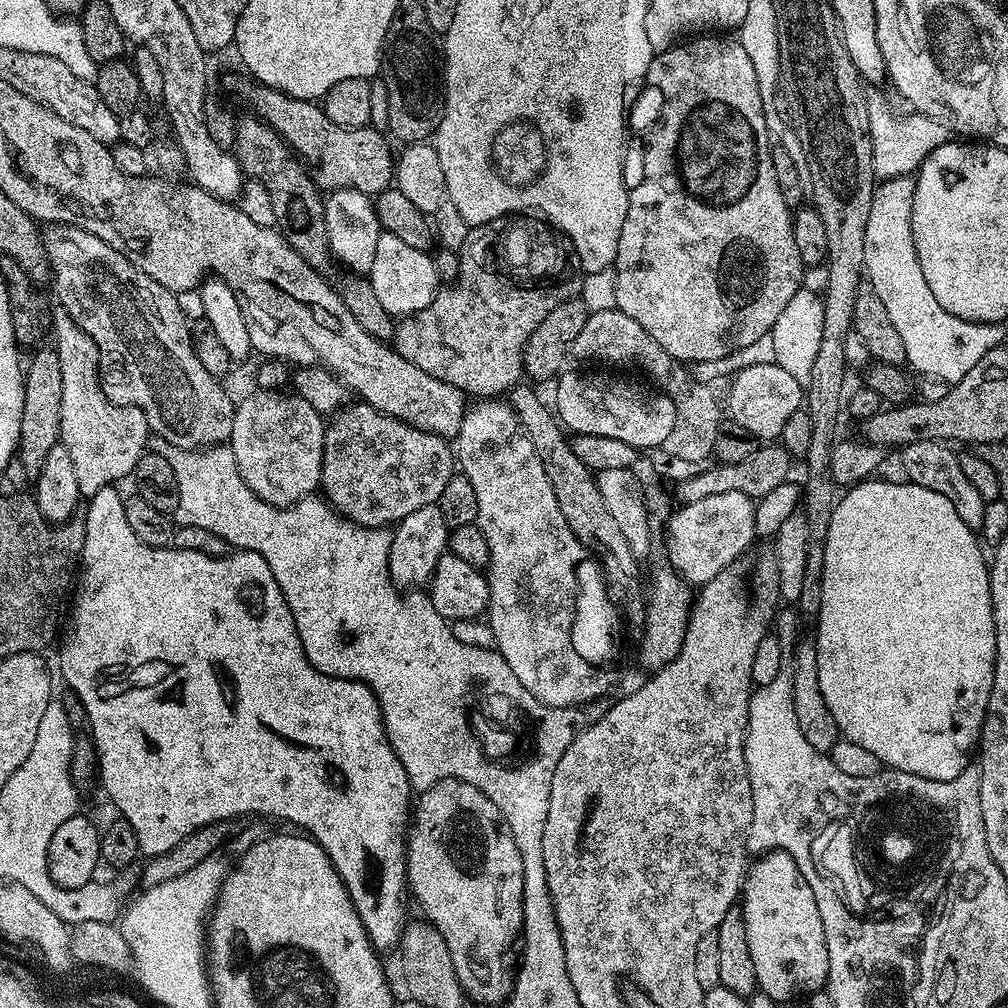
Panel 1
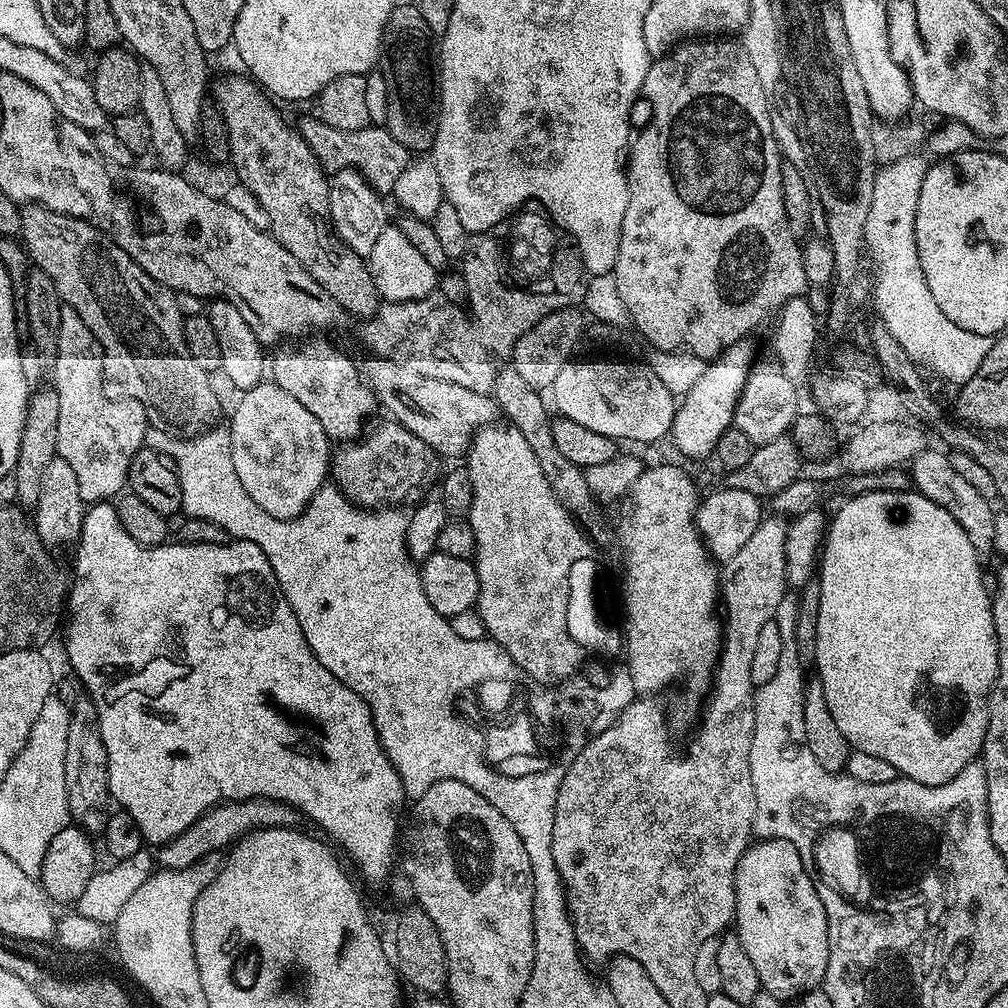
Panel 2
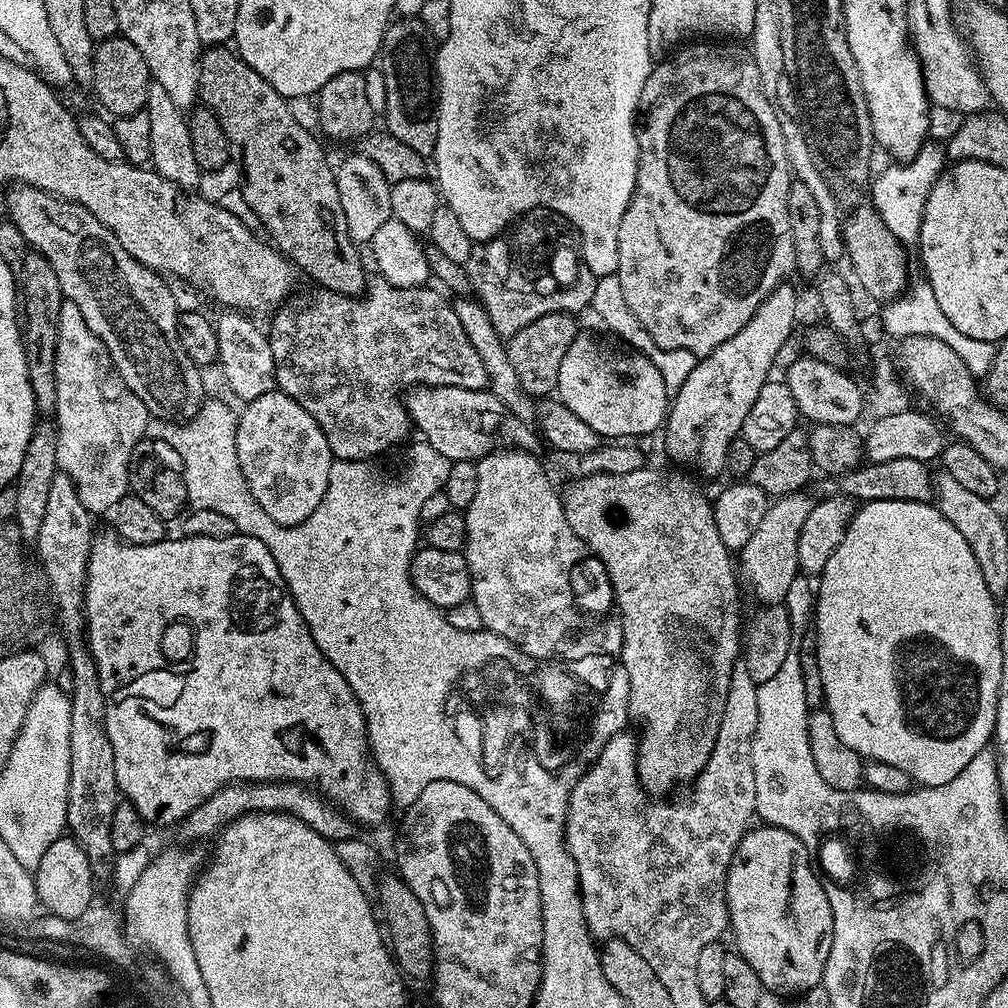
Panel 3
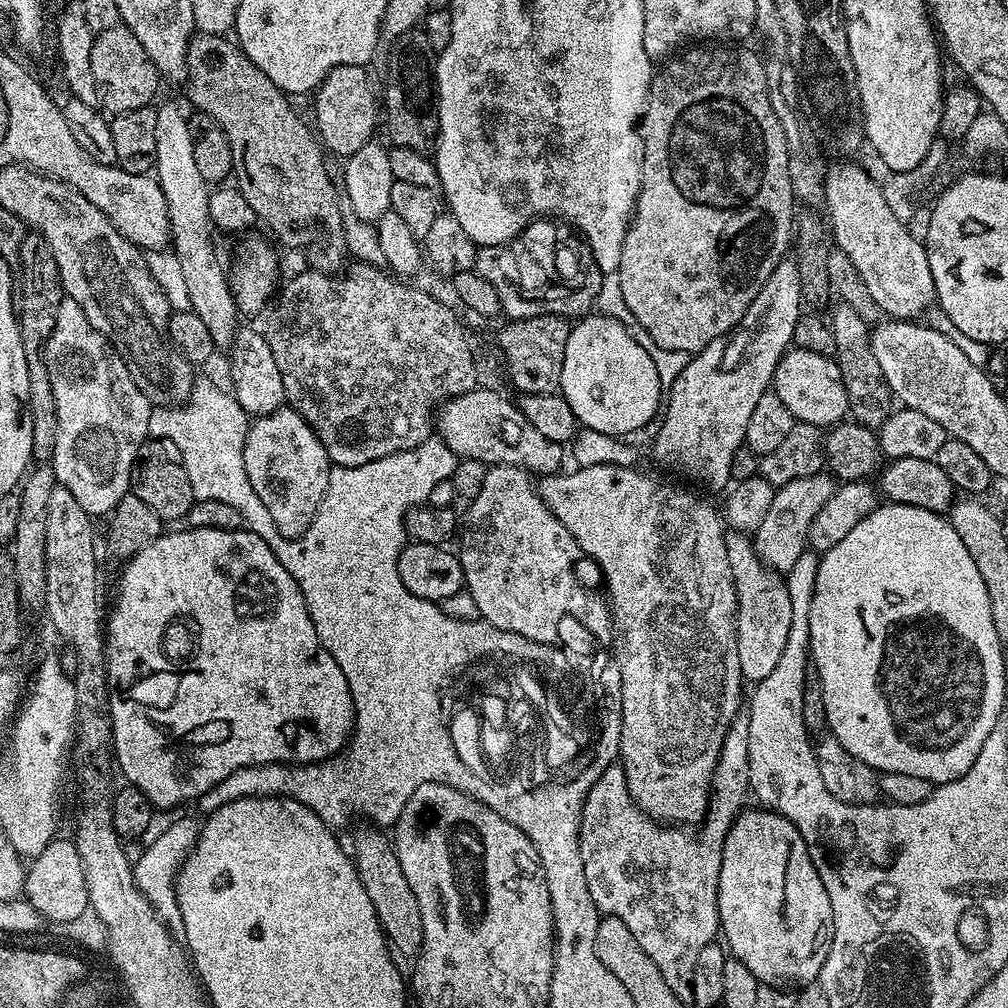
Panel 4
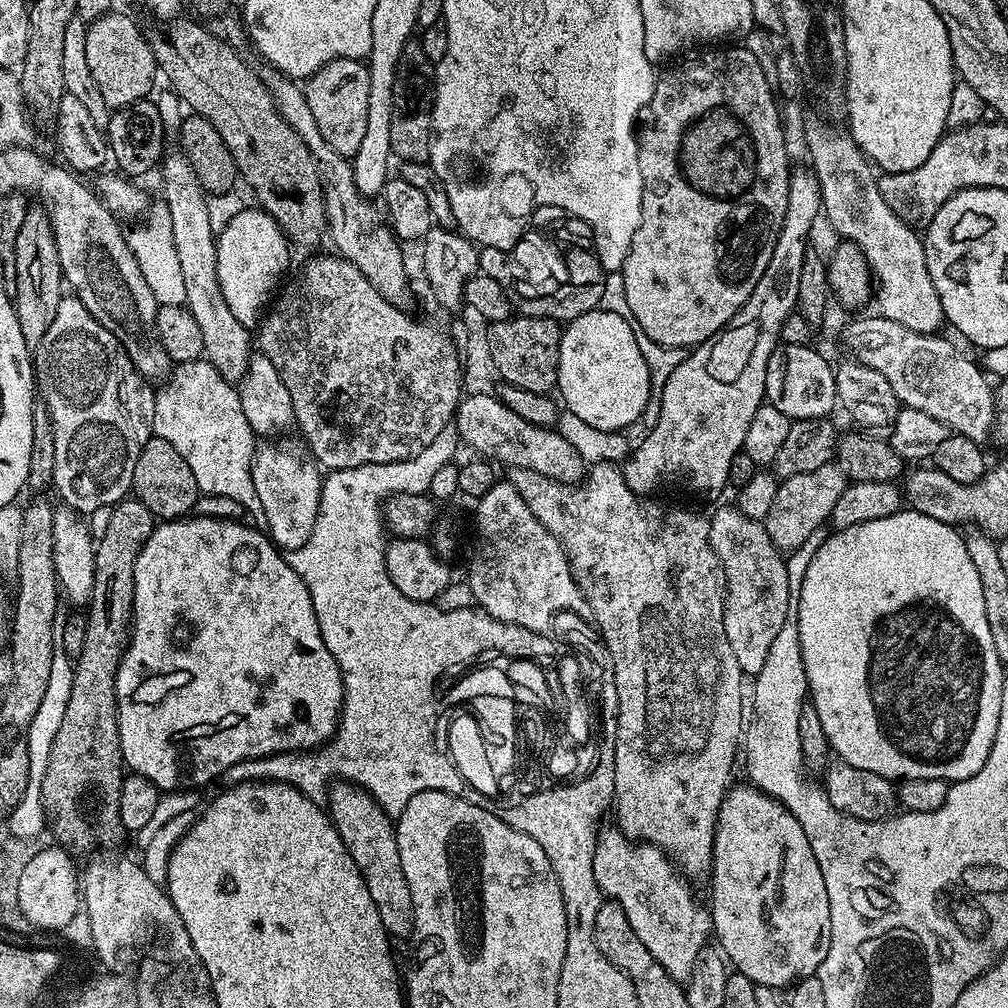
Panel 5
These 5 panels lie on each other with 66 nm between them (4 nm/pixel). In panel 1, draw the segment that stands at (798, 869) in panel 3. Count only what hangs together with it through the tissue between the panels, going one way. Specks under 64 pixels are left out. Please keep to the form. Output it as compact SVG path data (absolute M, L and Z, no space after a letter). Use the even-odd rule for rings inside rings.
M773 850L751 861L742 889L742 911L759 991L784 1002L795 996L805 998L827 985L828 951L822 914L818 914L814 890L790 854Z

